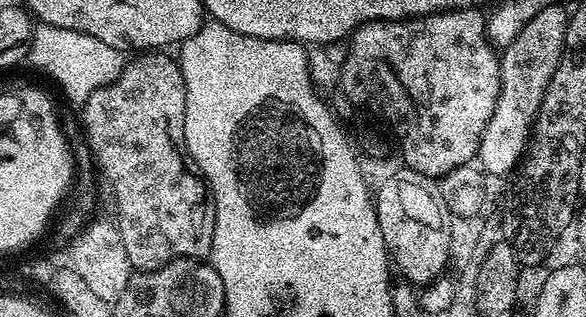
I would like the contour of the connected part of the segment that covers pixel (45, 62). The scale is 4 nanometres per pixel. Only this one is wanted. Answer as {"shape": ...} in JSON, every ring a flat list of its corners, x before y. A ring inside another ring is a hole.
{"shape":[[38,24,27,46,27,61,39,72,46,73,74,101,74,106,80,107,95,90,110,85,122,73,127,57,122,50,107,47,107,43,86,33]]}

